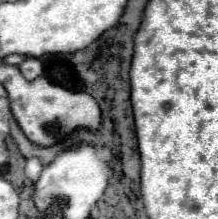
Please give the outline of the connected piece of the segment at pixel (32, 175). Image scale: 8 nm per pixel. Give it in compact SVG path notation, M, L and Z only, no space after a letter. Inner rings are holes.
M28 158L26 160L26 178L28 180L32 180L32 182L36 182L38 178L40 178L40 172L42 172L42 162L38 160L38 158Z

